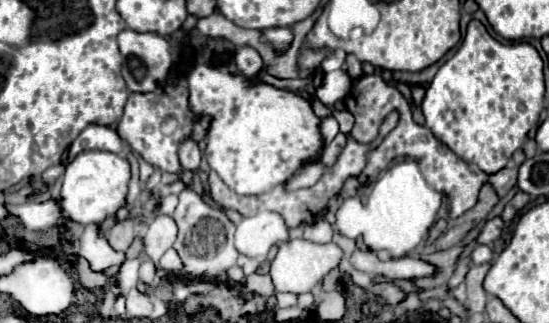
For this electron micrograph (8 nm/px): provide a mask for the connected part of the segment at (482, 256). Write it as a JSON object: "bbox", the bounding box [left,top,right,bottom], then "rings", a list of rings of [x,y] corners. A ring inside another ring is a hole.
{"bbox":[471,244,493,264],"rings":[[[477,244],[475,250],[471,252],[471,258],[473,258],[473,264],[485,264],[485,262],[491,262],[491,260],[493,260],[493,250],[491,250],[489,246]]]}

